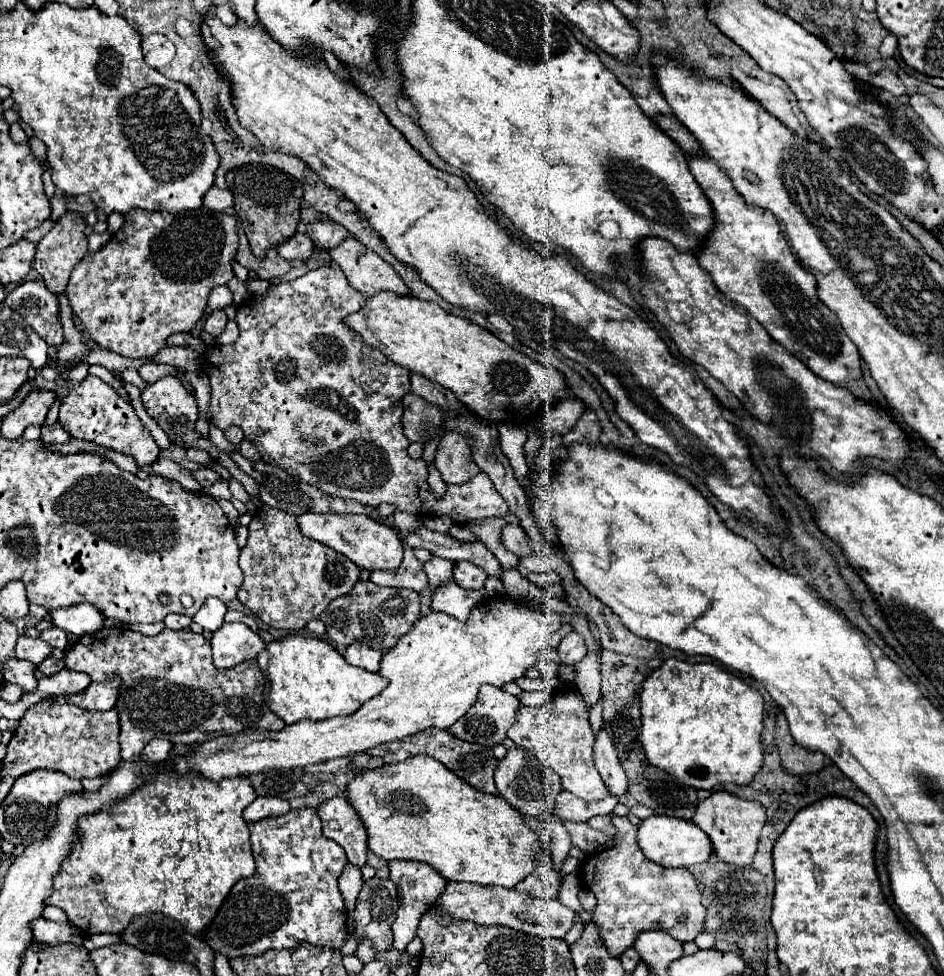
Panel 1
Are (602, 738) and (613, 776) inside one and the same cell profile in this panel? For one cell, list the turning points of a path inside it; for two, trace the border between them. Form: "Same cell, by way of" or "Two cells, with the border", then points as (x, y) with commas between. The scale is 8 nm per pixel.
Same cell, by way of (614, 776)

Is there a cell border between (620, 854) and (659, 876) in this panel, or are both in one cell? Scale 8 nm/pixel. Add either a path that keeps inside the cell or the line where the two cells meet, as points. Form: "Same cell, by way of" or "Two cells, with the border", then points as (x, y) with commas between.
Same cell, by way of (629, 883), (658, 878)

